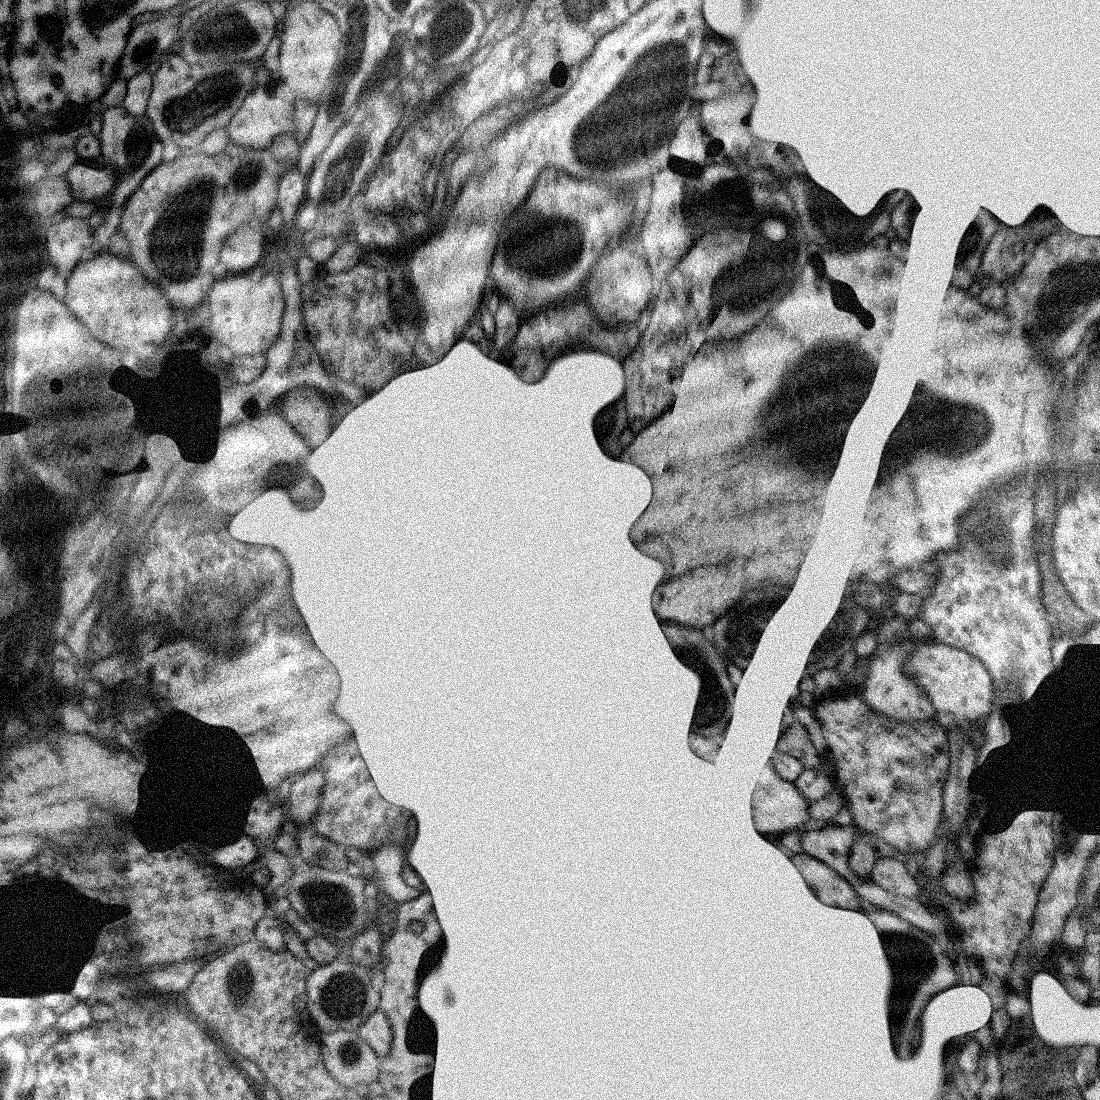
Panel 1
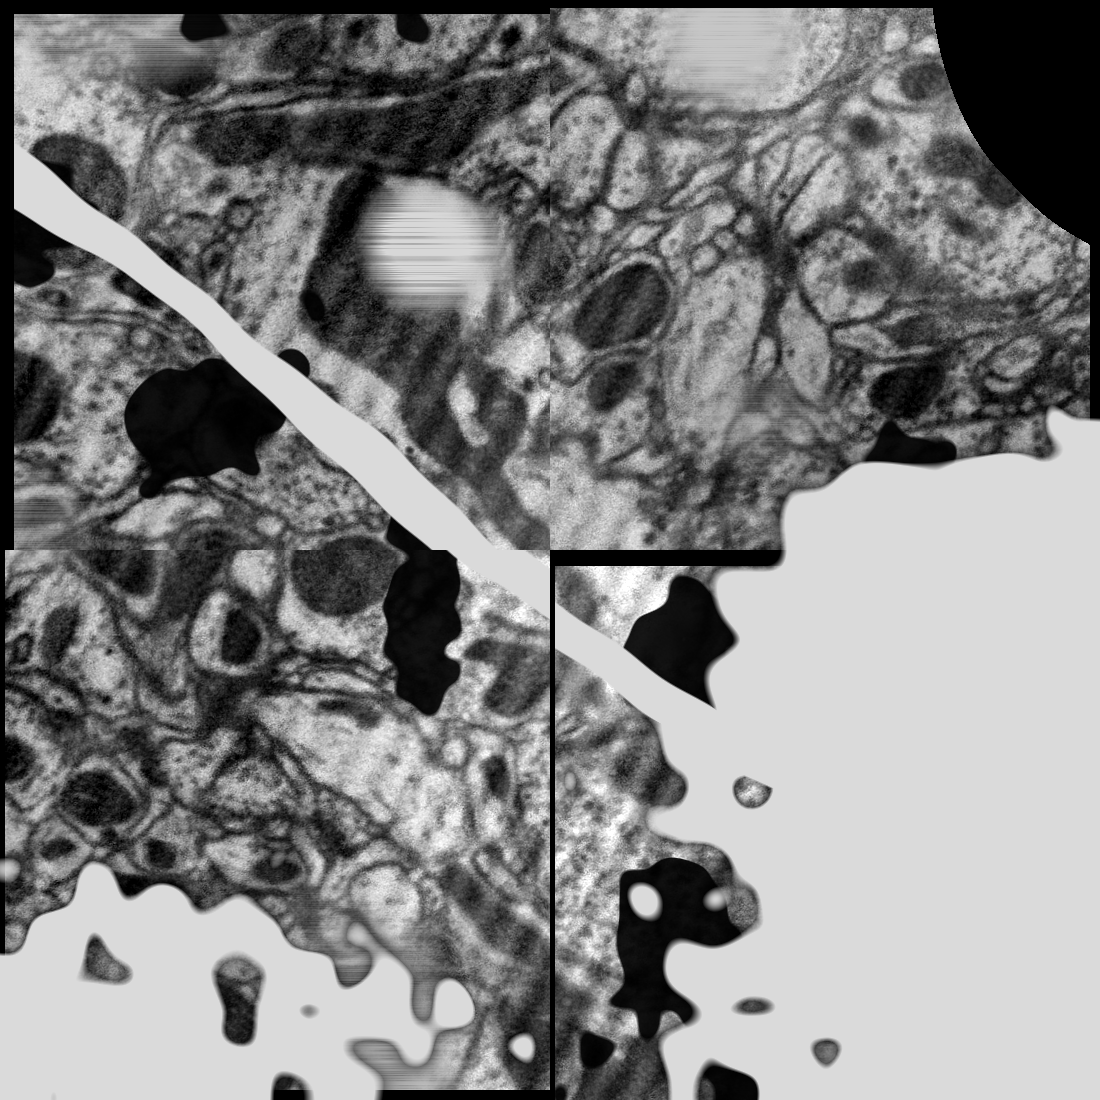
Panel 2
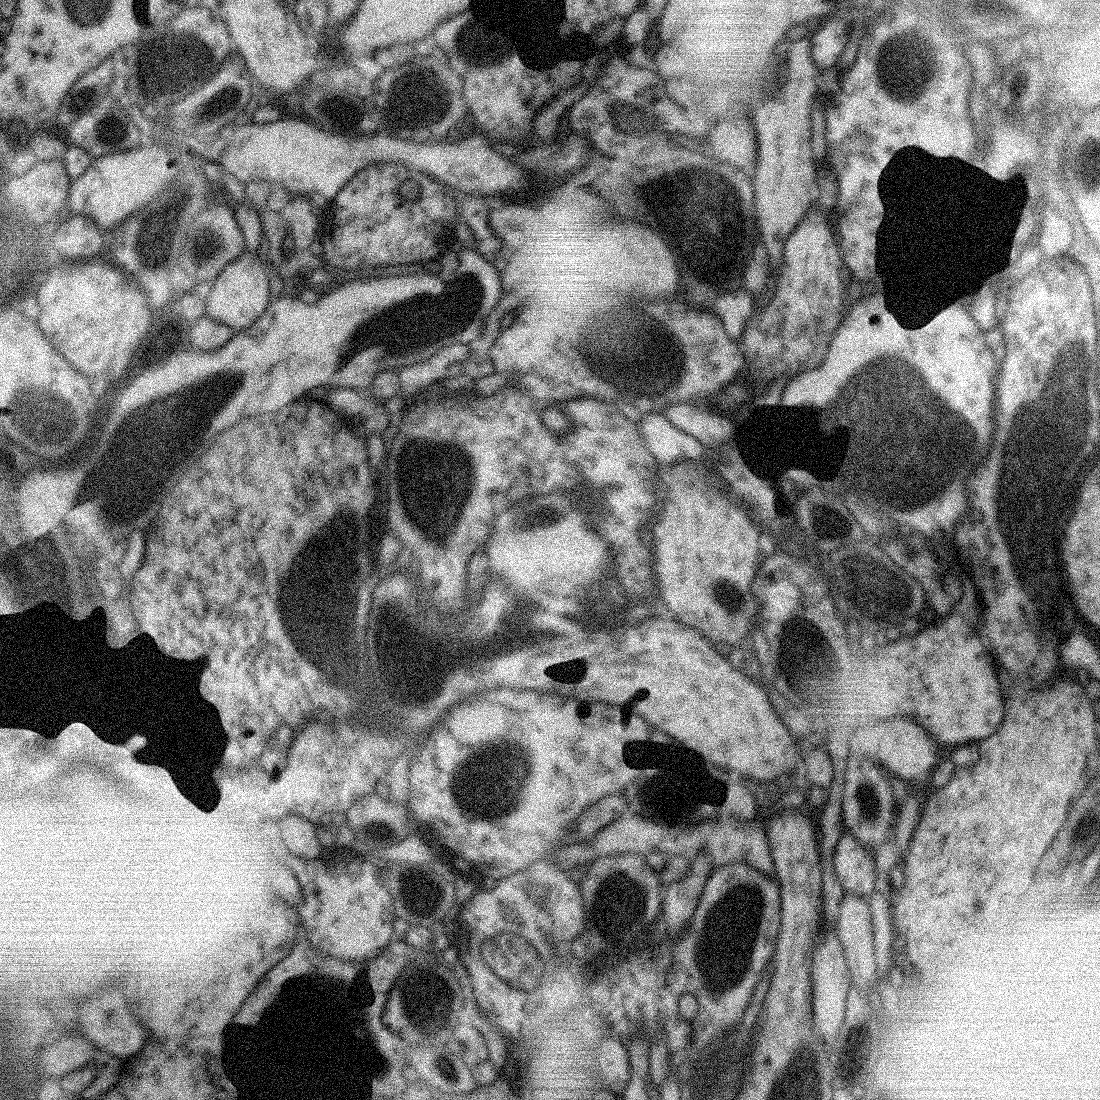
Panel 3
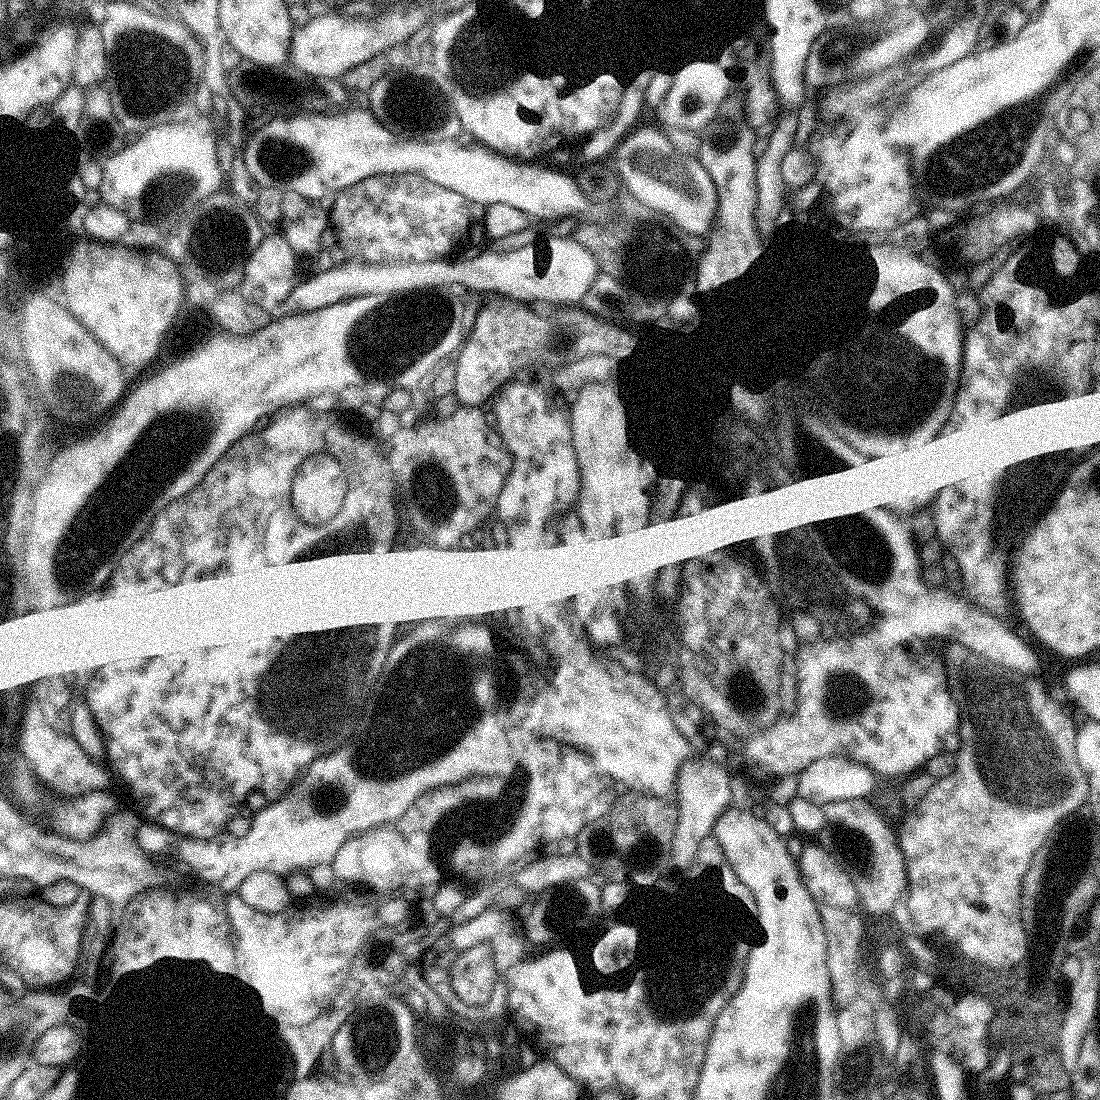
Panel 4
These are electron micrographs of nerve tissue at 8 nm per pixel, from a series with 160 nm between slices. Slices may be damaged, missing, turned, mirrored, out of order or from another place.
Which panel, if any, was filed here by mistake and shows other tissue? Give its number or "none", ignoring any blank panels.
none

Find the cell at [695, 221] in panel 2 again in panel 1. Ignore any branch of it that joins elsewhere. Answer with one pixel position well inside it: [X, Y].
[796, 744]

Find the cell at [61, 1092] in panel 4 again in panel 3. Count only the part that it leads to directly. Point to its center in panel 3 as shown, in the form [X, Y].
[108, 1074]

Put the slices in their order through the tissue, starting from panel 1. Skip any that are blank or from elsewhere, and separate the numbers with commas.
1, 2, 3, 4

